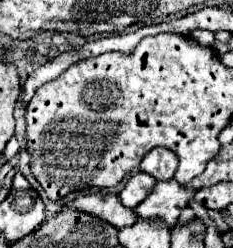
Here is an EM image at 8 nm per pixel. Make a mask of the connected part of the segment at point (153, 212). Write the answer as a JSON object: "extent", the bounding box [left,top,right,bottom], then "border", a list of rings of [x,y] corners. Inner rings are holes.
{"extent":[135,180,195,226],"border":[[[177,180],[157,182],[151,196],[147,196],[137,208],[135,214],[141,220],[161,220],[165,226],[175,226],[181,210],[187,206],[187,200],[193,198],[195,190],[183,188]]]}

